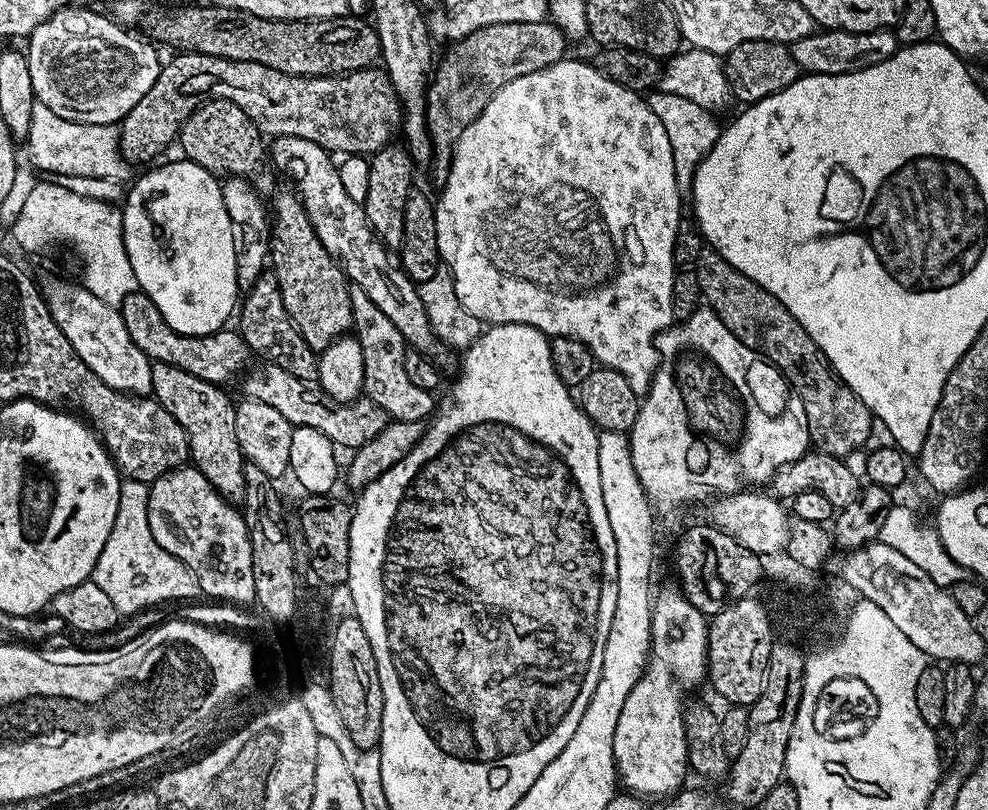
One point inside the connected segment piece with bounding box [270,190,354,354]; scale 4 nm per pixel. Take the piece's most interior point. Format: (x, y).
(315, 289)

